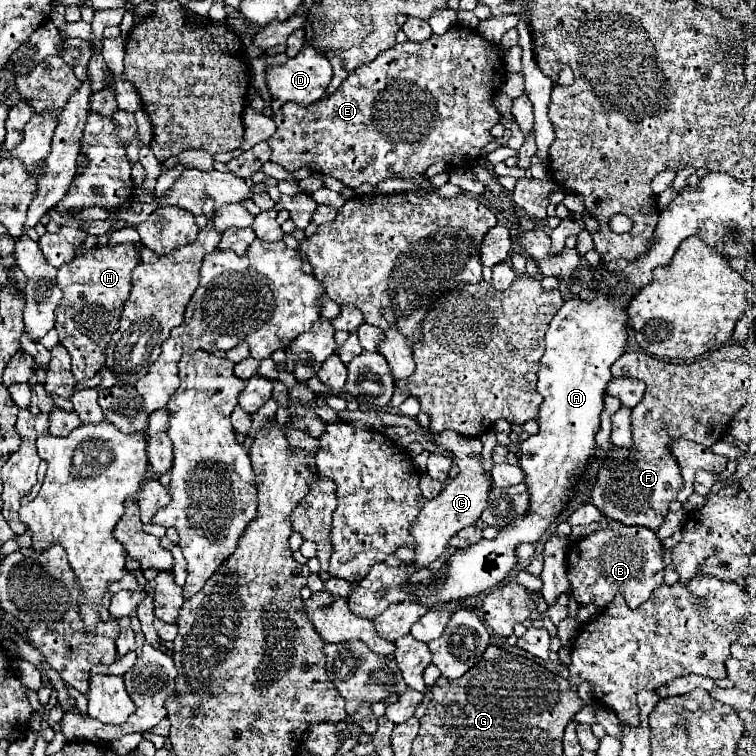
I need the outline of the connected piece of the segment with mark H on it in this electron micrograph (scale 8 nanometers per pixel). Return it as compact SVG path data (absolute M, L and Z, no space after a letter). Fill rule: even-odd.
M120 243L114 247L92 247L86 253L76 255L72 263L58 269L58 285L64 295L56 307L54 329L58 331L60 343L72 357L72 375L76 377L76 383L86 383L106 367L104 349L120 325L124 301L132 289L130 273L136 265L140 265L136 245Z

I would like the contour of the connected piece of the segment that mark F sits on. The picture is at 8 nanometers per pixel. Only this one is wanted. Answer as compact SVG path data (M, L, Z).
M722 345L716 351L706 353L700 361L680 365L680 363L670 363L662 361L656 357L650 357L646 353L630 351L624 353L614 365L612 365L612 375L614 377L636 377L646 383L646 393L642 401L632 409L632 441L634 447L632 451L626 449L616 449L612 447L612 453L602 453L602 467L596 475L596 485L592 485L592 505L598 507L598 511L608 517L616 519L624 525L628 523L640 523L652 531L658 531L662 525L666 513L668 513L668 503L676 499L678 491L682 489L682 475L678 469L676 457L670 453L670 443L676 439L690 439L696 443L716 443L724 437L728 431L728 423L732 421L734 413L744 407L748 389L750 389L750 365L748 365L748 355L746 349L740 345Z

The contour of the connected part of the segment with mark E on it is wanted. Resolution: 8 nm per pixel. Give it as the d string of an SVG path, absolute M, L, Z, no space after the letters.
M456 25L452 29L448 29L444 35L432 35L428 41L422 41L422 43L414 43L414 41L406 41L402 45L394 45L390 47L388 51L382 51L376 59L372 59L370 63L364 63L360 65L358 69L354 69L348 79L326 99L314 103L314 105L296 105L296 103L284 103L278 111L272 113L272 119L276 121L278 129L276 133L268 139L268 145L272 149L272 157L270 161L272 163L278 163L282 165L286 171L296 171L300 167L312 167L312 171L316 173L322 173L322 175L330 175L334 179L338 179L340 183L344 183L346 187L352 187L356 189L358 185L362 183L372 183L372 185L378 185L380 181L384 179L392 179L392 177L402 177L402 179L408 179L408 177L414 177L414 175L424 175L426 169L430 165L434 165L436 161L446 161L448 165L452 167L458 167L458 165L468 165L470 161L474 161L482 147L488 145L492 141L492 135L490 135L490 129L500 121L500 115L492 103L494 99L494 93L500 89L502 85L502 79L504 79L504 59L502 59L502 53L500 49L496 51L496 47L486 41L482 35L478 35L474 29L468 29L468 27L462 27L462 25Z

